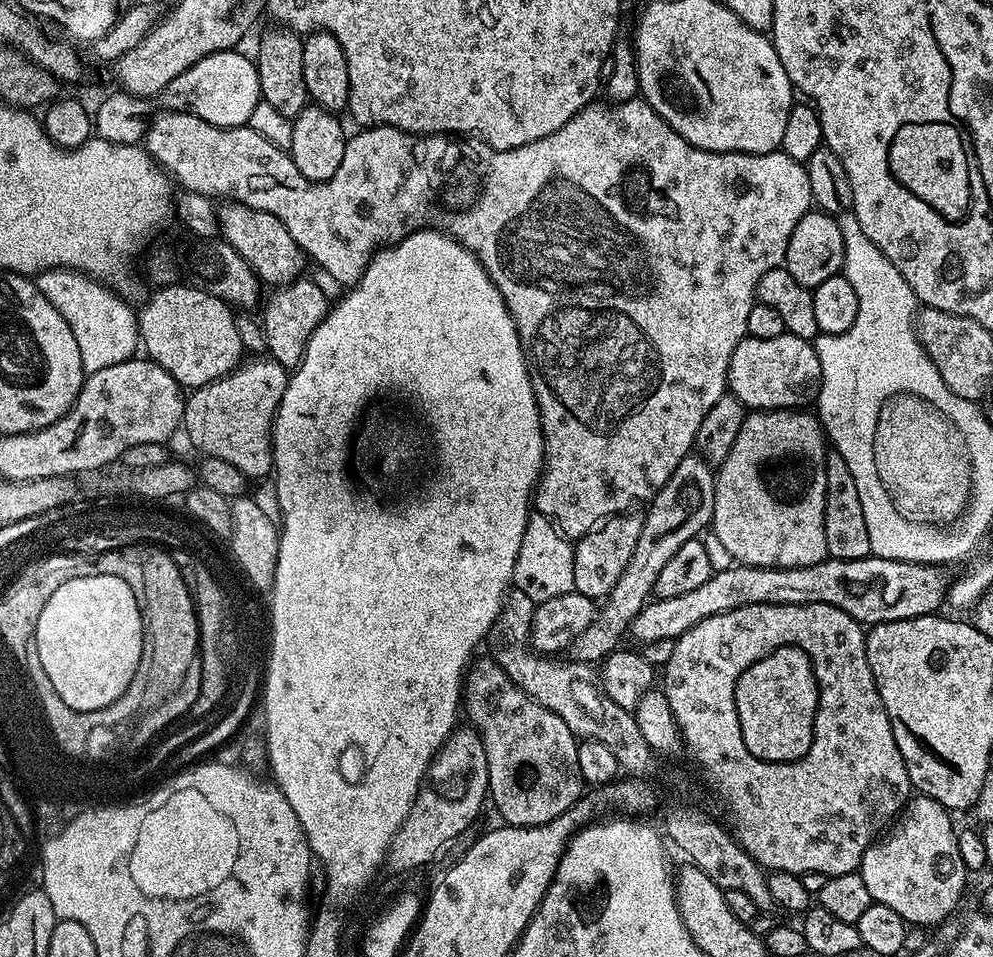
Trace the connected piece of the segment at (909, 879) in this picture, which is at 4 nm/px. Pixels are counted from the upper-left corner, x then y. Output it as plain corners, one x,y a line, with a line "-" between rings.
913,795
904,805
898,819
891,825
892,836
885,835
877,839
864,852
858,869
870,898
882,906
890,906
894,914
904,919
909,926
937,926
953,915
964,896
964,883
970,880
970,874
962,862
956,837
957,825
952,825
953,813
939,804
934,798

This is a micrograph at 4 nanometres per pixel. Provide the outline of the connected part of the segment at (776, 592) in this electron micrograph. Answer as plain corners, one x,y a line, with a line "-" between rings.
873,556
856,560
829,558
814,566
792,568
735,564
728,570
713,573
702,586
687,594
649,601
635,616
628,632
642,644
673,640
703,618
756,604
832,605
850,614
862,626
931,616
939,613
948,599
950,579
944,571
940,566

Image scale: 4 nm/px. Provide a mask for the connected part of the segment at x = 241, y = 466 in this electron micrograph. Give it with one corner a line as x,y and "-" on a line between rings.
271,358
248,359
230,374
195,389
185,399
182,428
188,431
189,442
200,454
230,462
246,478
264,478
273,471
272,422
290,372

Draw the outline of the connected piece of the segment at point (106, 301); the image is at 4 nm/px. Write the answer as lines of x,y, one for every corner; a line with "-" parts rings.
64,268
41,272
35,282
39,292
66,319
73,331
86,374
97,373
135,357
135,350
140,346
137,313
114,294
111,287
83,272

